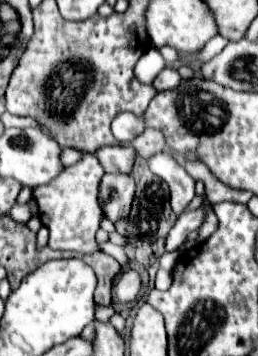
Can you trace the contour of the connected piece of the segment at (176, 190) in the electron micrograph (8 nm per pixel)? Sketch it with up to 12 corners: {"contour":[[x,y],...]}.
{"contour":[[166,151],[148,159],[170,187],[172,211],[180,215],[194,199],[194,179]]}

